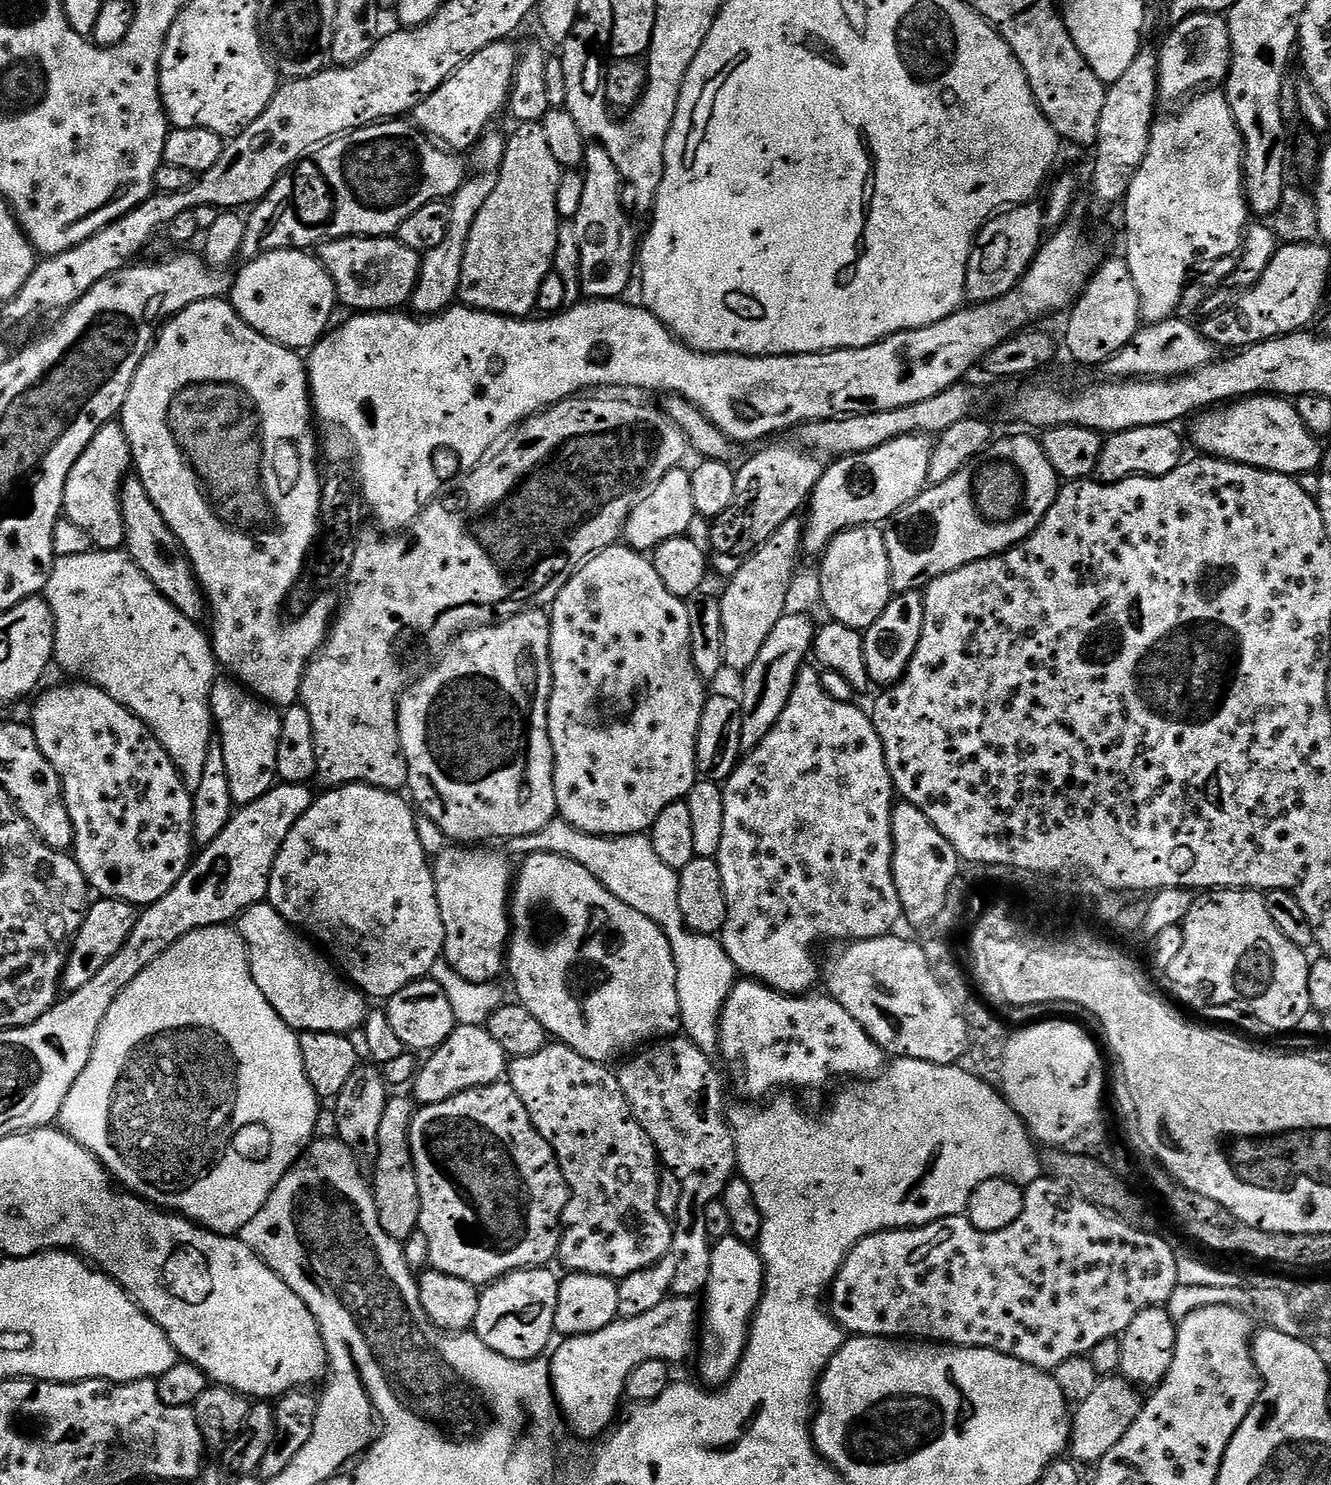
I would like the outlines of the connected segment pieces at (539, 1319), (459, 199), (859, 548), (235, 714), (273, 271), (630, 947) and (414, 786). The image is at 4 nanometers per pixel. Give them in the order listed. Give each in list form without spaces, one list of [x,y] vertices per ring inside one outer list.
[[[551,1267],[521,1268],[515,1272],[509,1272],[507,1276],[487,1285],[480,1292],[478,1302],[478,1314],[474,1325],[474,1334],[490,1350],[502,1354],[511,1360],[539,1360],[549,1351],[548,1343],[556,1332],[555,1314],[558,1310],[558,1290],[560,1280],[552,1273]]]
[[[485,131],[475,146],[477,176],[469,175],[456,195],[451,197],[450,231],[446,234],[446,239],[440,245],[434,246],[434,250],[423,253],[420,261],[420,277],[410,301],[411,311],[421,317],[427,318],[446,312],[457,303],[462,278],[462,258],[466,254],[470,226],[474,226],[474,218],[478,218],[478,210],[486,206],[486,198],[494,194],[494,186],[500,177],[506,136],[505,133],[492,131]]]
[[[876,526],[848,528],[829,542],[820,562],[820,600],[829,617],[842,626],[867,630],[894,595],[883,531]]]
[[[217,679],[212,685],[212,718],[218,729],[226,774],[230,774],[232,803],[243,806],[262,798],[277,783],[278,738],[281,713],[266,700],[248,691],[235,679]]]
[[[283,248],[277,252],[267,252],[247,261],[240,273],[235,273],[230,293],[230,303],[234,311],[254,330],[266,338],[293,350],[311,350],[329,331],[333,323],[332,311],[338,308],[336,287],[324,265],[311,251],[298,248]]]
[[[534,854],[521,864],[524,865],[518,868],[510,897],[510,943],[506,949],[506,972],[509,977],[512,975],[512,980],[516,983],[516,992],[520,995],[517,996],[519,1003],[523,1004],[526,1010],[530,1010],[530,1014],[534,1014],[538,1022],[542,1022],[549,1037],[570,1046],[575,1052],[582,1054],[582,1058],[590,1058],[608,1066],[613,1063],[611,1060],[624,1055],[627,1057],[649,1042],[677,1035],[682,1028],[678,1002],[678,974],[676,959],[664,931],[654,922],[650,922],[646,914],[638,914],[634,906],[626,906],[626,902],[614,898],[614,894],[610,894],[610,890],[606,890],[606,886],[598,882],[598,878],[590,874],[590,870],[586,870],[586,866],[578,866],[578,862],[570,858],[562,858],[558,854]]]
[[[544,610],[519,612],[518,615],[510,616],[507,620],[489,624],[487,628],[470,628],[461,632],[435,665],[429,668],[419,680],[404,689],[404,695],[398,701],[396,721],[400,731],[400,748],[404,751],[404,757],[408,763],[407,791],[412,792],[411,803],[419,809],[423,816],[430,818],[430,822],[435,822],[438,830],[442,830],[442,834],[449,841],[459,842],[464,846],[480,846],[485,842],[492,842],[488,840],[507,842],[514,838],[538,834],[538,830],[542,830],[542,826],[546,826],[546,822],[550,822],[557,816],[556,795],[554,794],[556,759],[548,729],[551,697],[552,621],[549,613]]]

